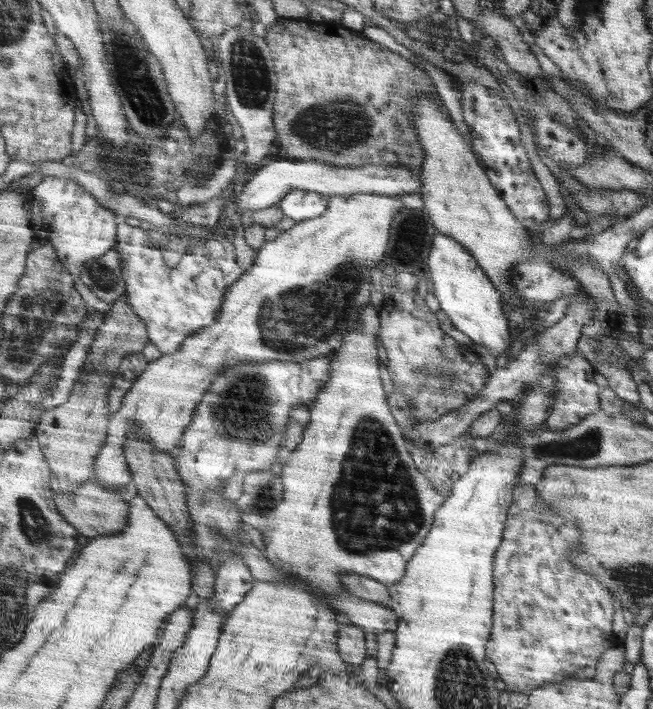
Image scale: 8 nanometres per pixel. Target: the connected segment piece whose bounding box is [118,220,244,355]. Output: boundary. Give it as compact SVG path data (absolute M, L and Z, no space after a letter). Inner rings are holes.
M123 220L119 225L118 245L121 256L123 256L122 264L127 282L126 293L129 296L131 307L136 311L136 314L144 318L148 325L151 341L156 343L164 354L172 355L180 350L182 344L185 344L190 335L209 327L212 322L217 321L227 292L244 275L244 270L238 268L238 264L236 264L232 241L218 231L212 236L212 242L214 242L212 256L194 256L194 254L185 253L179 260L177 267L168 263L166 248L155 247L151 243L148 231L148 229L131 226Z

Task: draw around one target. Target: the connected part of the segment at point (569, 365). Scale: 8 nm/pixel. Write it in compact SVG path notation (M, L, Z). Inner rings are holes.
M574 352L562 357L560 362L555 364L555 368L557 368L558 392L556 392L556 399L553 400L553 406L549 408L546 426L551 431L560 434L562 431L576 426L588 415L598 411L598 408L600 408L598 404L601 404L598 400L601 400L601 398L598 398L598 386L594 382L594 370L582 354Z

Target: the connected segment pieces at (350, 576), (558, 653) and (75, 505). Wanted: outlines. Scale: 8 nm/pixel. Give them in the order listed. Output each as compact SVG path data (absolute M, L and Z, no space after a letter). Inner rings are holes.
M342 572L341 581L346 591L366 601L375 601L381 605L389 605L390 596L386 585L366 575L353 572Z
M518 484L514 488L512 505L508 510L502 543L500 549L496 551L493 561L493 625L488 644L486 644L486 656L496 667L499 678L505 682L508 692L530 693L535 688L542 687L545 683L569 681L571 678L582 677L582 673L586 672L586 668L594 668L606 652L622 644L618 632L614 632L614 616L618 616L620 610L618 600L614 596L610 596L610 590L600 586L596 578L590 578L584 572L574 570L574 566L566 560L566 556L572 552L572 548L576 548L576 544L580 540L580 534L574 528L574 522L570 520L570 516L566 516L566 512L552 512L552 508L538 496L534 486L536 484Z
M94 479L80 485L73 497L56 493L59 511L66 521L92 540L104 536L116 536L130 526L130 502L126 502L118 492L106 488Z

